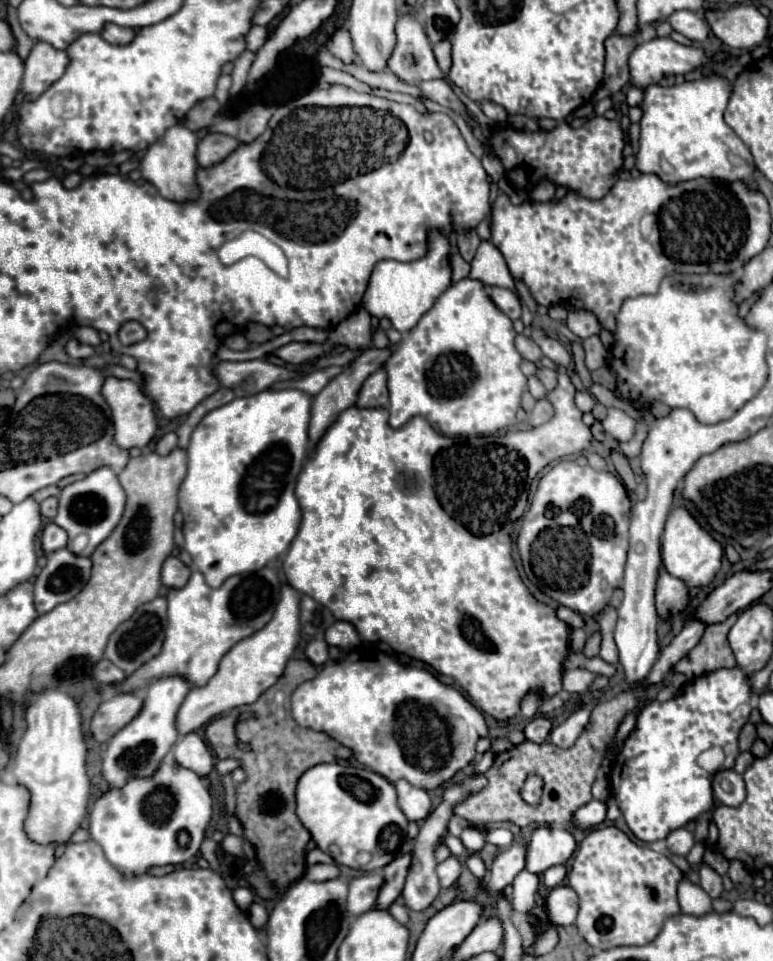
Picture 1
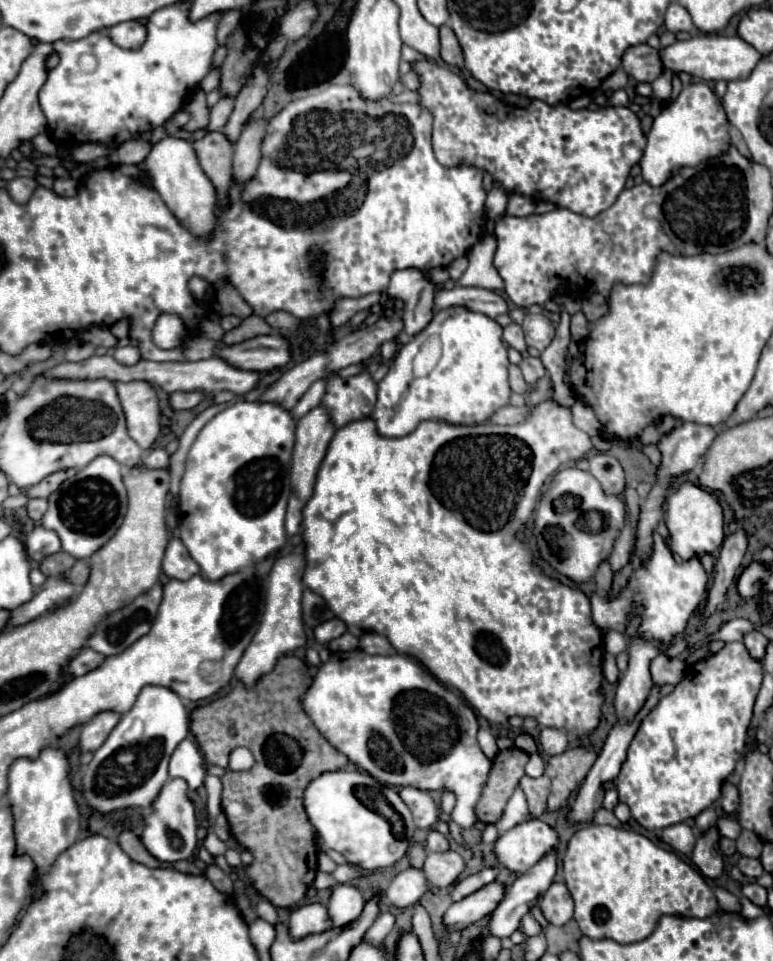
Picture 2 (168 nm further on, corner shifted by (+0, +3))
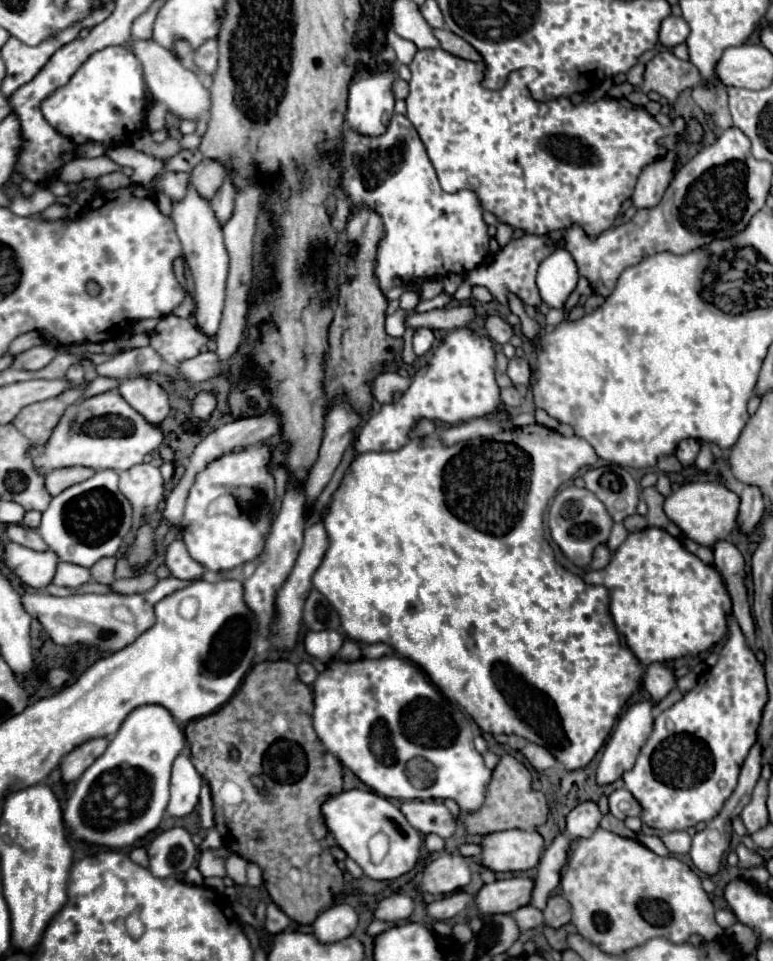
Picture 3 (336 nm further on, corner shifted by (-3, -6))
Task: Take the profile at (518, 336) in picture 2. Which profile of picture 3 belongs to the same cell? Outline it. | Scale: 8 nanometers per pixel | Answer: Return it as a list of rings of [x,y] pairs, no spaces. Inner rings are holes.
[[[489,316],[485,322],[485,328],[489,330],[489,338],[497,344],[507,344],[513,336],[511,326],[505,320],[501,320],[499,316]]]

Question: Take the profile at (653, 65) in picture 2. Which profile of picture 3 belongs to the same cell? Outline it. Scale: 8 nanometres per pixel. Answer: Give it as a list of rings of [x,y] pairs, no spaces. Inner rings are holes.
[[[671,50],[657,54],[647,62],[641,92],[657,92],[669,102],[675,102],[677,94],[685,88],[693,88],[701,82],[701,74],[691,62],[679,60]]]

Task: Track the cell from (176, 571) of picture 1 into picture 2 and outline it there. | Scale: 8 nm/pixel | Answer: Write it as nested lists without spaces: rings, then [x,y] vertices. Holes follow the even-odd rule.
[[[170,539],[166,547],[166,555],[162,561],[162,569],[172,579],[190,579],[192,575],[200,573],[198,563],[190,557],[188,549],[182,545],[180,539]]]

